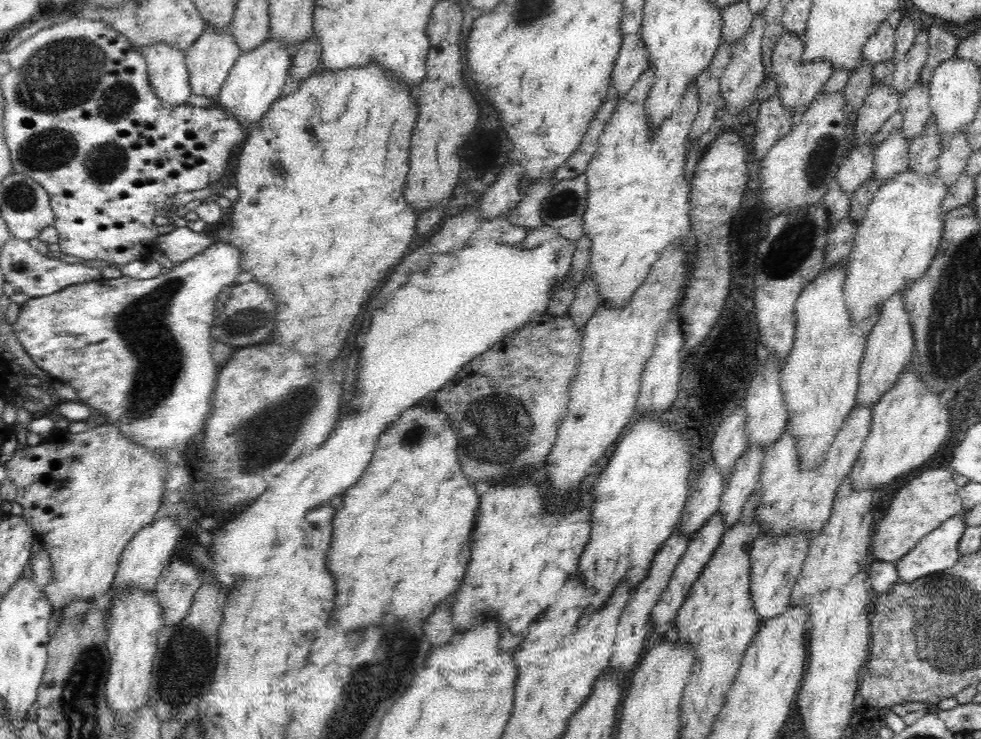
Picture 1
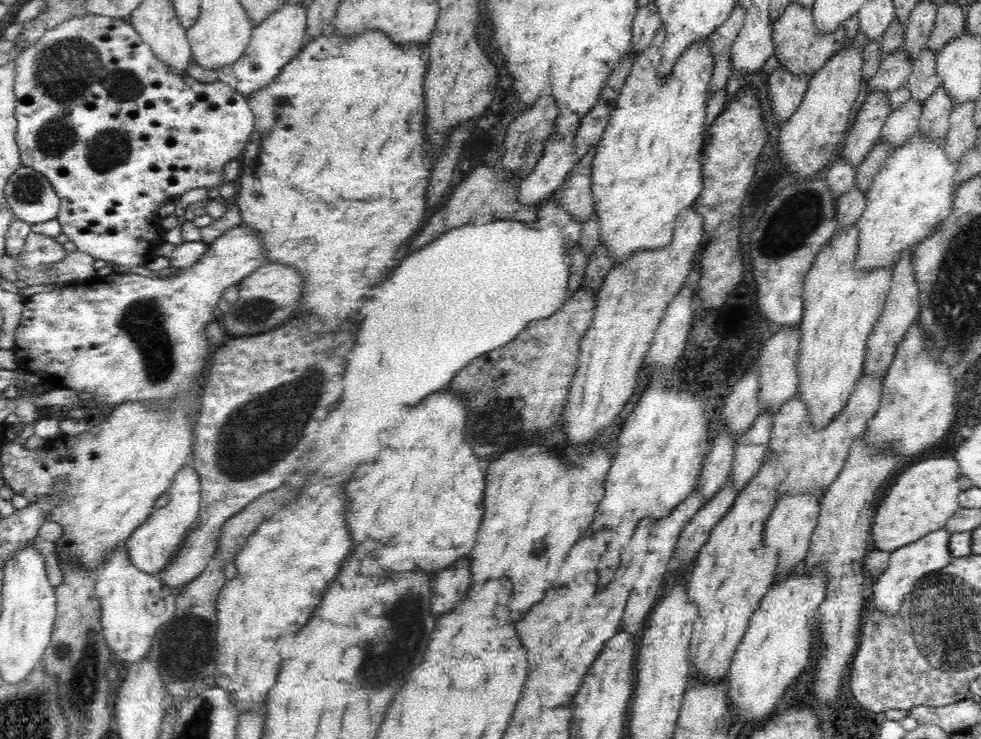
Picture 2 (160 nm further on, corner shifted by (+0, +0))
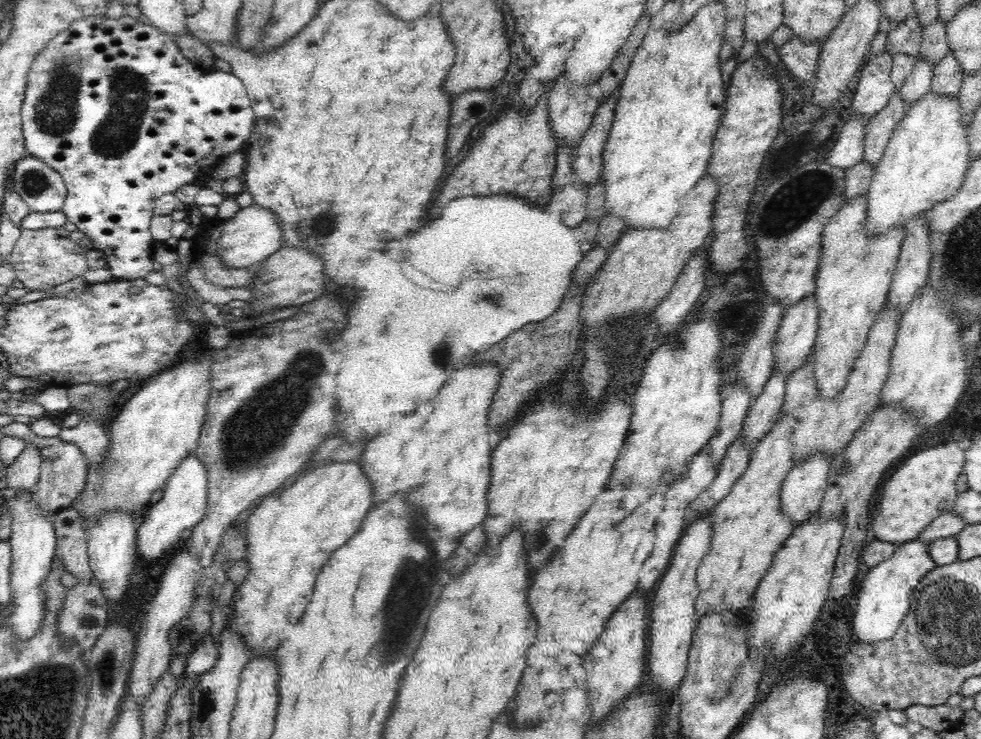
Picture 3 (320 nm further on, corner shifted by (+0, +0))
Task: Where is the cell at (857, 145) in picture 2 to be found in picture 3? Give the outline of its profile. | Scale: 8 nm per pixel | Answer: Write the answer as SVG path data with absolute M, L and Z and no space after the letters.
M884 50L880 55L869 59L857 79L855 95L852 100L852 113L862 115L867 122L888 104L894 83L890 74L893 58Z

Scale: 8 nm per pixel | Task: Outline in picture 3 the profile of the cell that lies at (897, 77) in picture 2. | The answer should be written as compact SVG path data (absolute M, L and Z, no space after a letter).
M912 12L908 14L906 21L893 26L889 32L885 50L892 55L892 58L900 53L915 57L919 53L922 36L922 23L918 21L918 15Z

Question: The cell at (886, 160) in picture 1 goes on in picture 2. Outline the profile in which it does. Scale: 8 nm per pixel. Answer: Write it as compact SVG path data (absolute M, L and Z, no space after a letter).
M910 97L887 116L880 134L880 141L888 145L888 154L892 149L906 144L918 131L922 108L923 104L920 101Z

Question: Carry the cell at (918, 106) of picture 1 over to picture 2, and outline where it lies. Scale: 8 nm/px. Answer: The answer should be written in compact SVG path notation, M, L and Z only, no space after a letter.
M928 46L922 49L920 56L913 62L906 85L911 96L922 104L937 87L936 56L929 52Z

